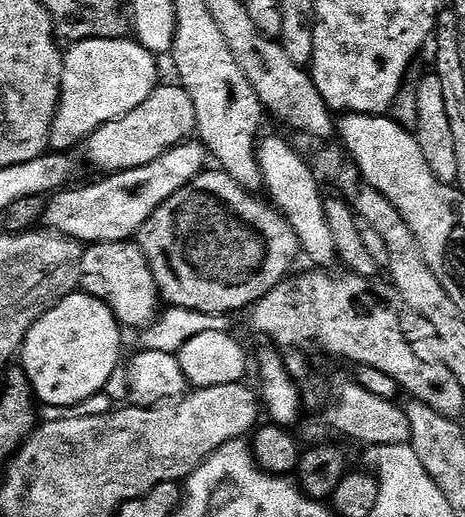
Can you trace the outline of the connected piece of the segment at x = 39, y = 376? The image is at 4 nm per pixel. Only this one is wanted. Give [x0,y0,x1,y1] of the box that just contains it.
[21,290,124,408]

